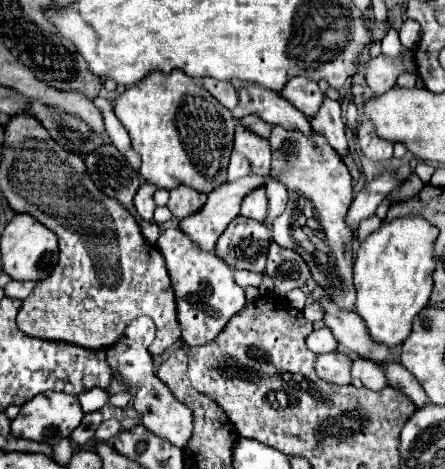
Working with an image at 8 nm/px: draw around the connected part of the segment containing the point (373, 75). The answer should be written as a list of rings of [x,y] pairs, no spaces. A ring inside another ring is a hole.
[[[378,55],[376,59],[370,59],[366,65],[366,83],[372,91],[372,95],[380,97],[388,89],[392,89],[396,85],[396,79],[406,71],[416,73],[416,63],[404,61],[400,57]]]

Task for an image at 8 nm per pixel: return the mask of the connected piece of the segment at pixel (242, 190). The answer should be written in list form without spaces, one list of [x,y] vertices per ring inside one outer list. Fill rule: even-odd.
[[[248,175],[248,177],[242,177],[242,179],[236,179],[236,181],[230,181],[230,183],[224,183],[220,185],[218,189],[214,189],[210,195],[208,195],[208,201],[206,205],[194,213],[192,217],[186,217],[182,219],[178,225],[180,229],[194,241],[198,243],[202,249],[206,251],[214,251],[214,245],[218,241],[218,237],[224,233],[224,229],[234,221],[236,215],[240,215],[240,201],[252,193],[252,189],[258,189],[258,187],[264,187],[272,177],[256,177],[256,175]]]

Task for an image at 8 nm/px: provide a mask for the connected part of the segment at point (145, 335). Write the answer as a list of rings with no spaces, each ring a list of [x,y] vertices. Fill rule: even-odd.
[[[136,317],[126,327],[124,337],[120,337],[120,341],[108,349],[108,363],[116,371],[116,377],[122,381],[122,385],[134,393],[134,409],[142,415],[140,423],[158,437],[164,437],[172,445],[184,449],[192,435],[192,411],[184,407],[154,373],[152,357],[148,353],[148,345],[154,341],[154,333],[154,323],[148,317]]]

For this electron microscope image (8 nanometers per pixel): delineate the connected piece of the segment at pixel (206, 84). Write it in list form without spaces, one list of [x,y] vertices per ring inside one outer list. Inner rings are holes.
[[[202,79],[202,87],[212,95],[216,97],[226,109],[234,109],[238,105],[238,95],[236,95],[236,89],[232,83],[228,81],[218,81],[218,79]]]

